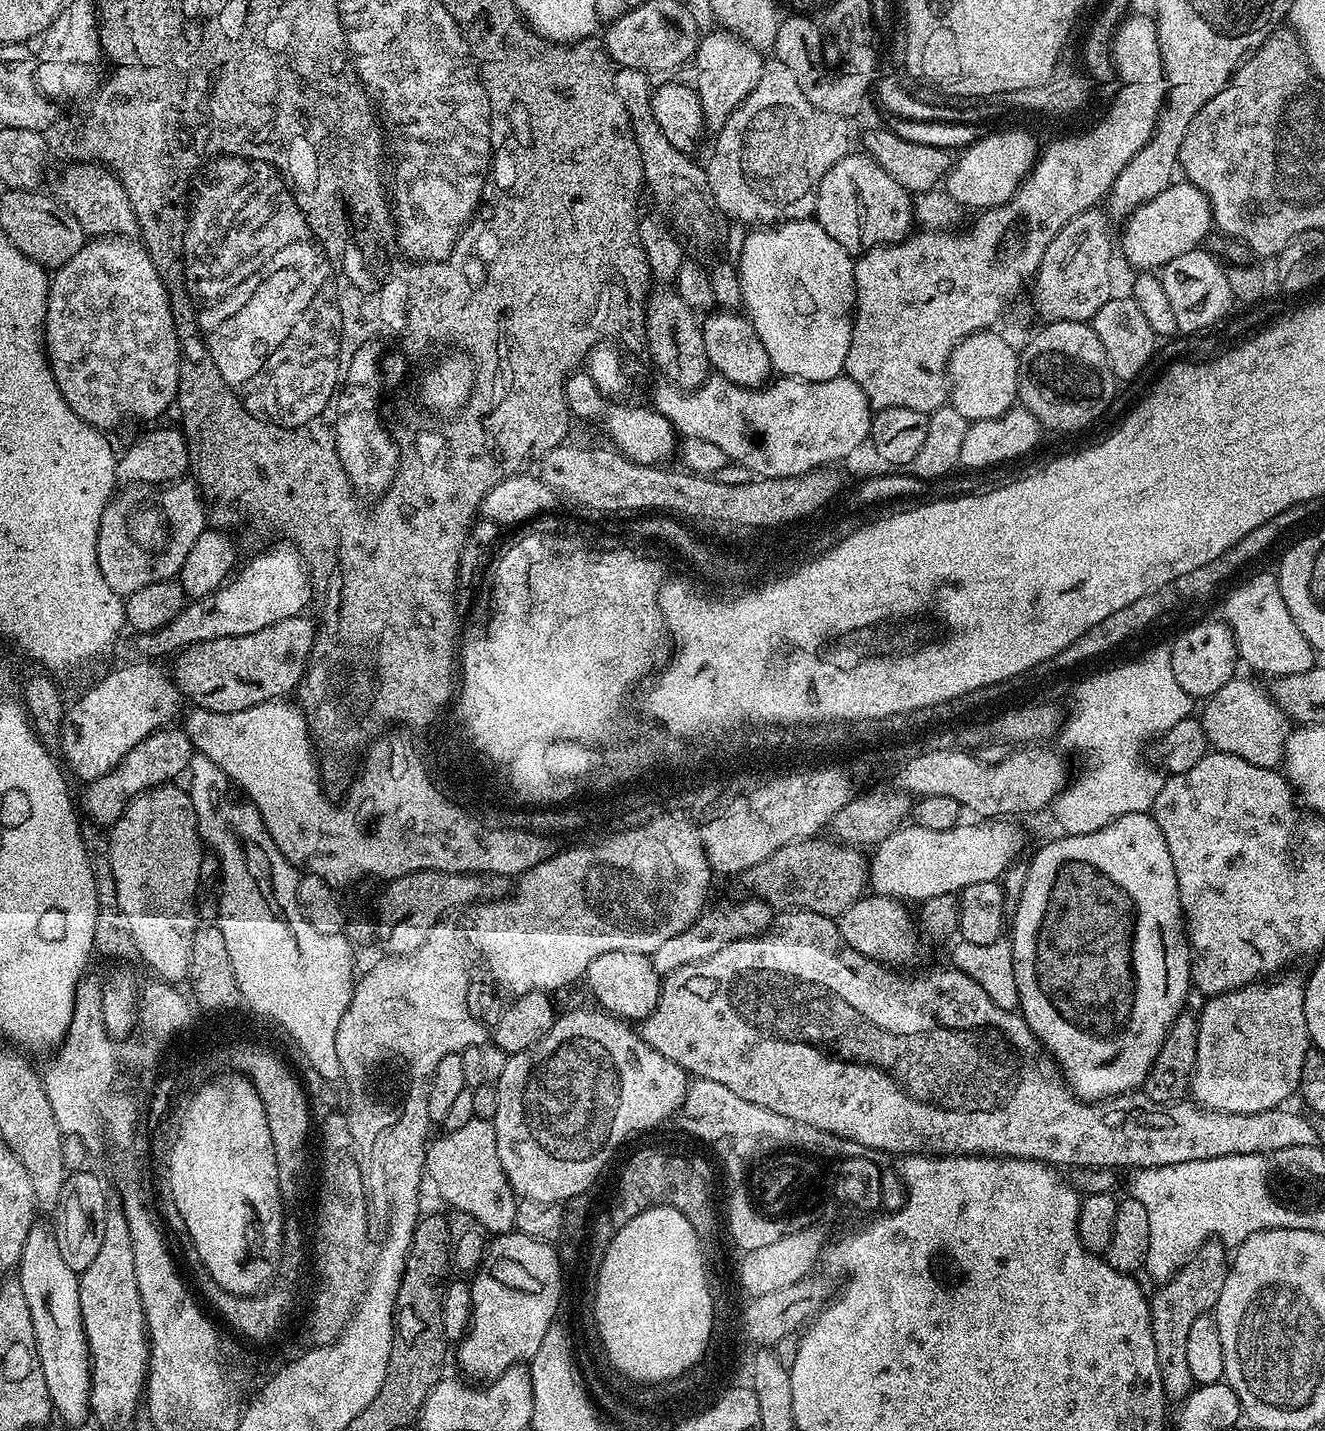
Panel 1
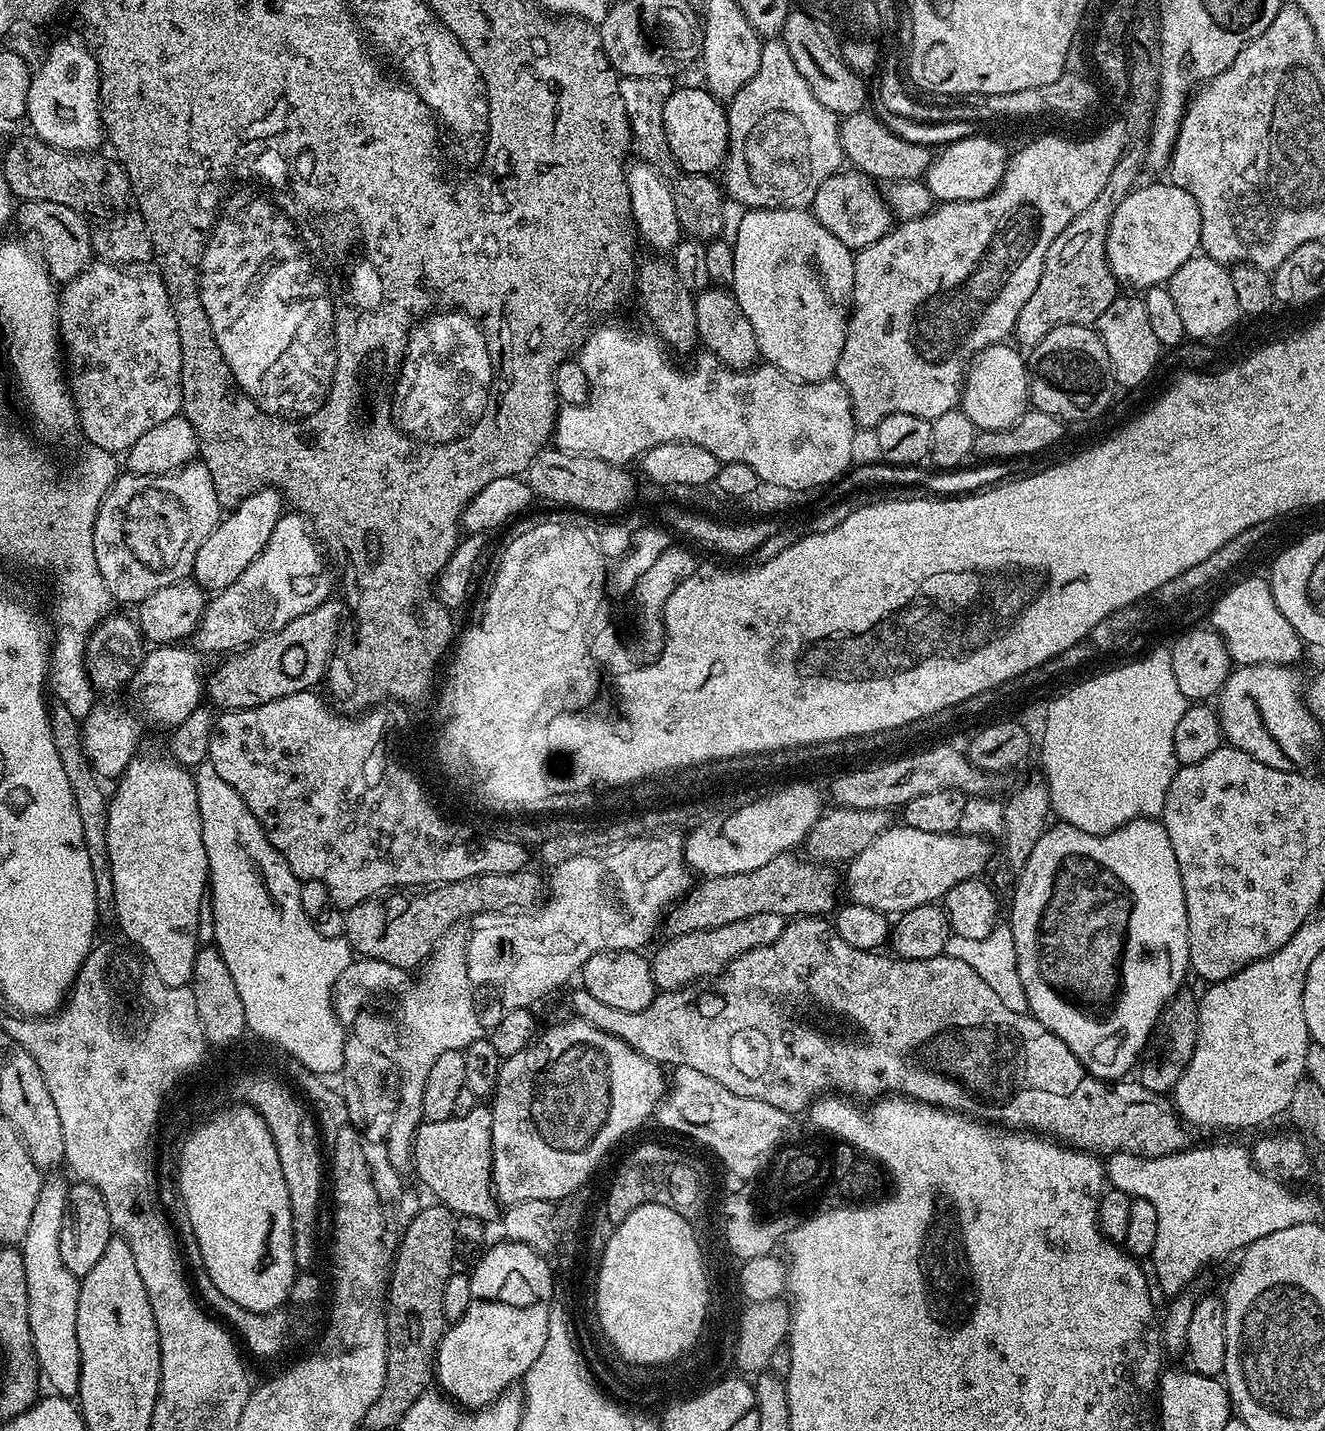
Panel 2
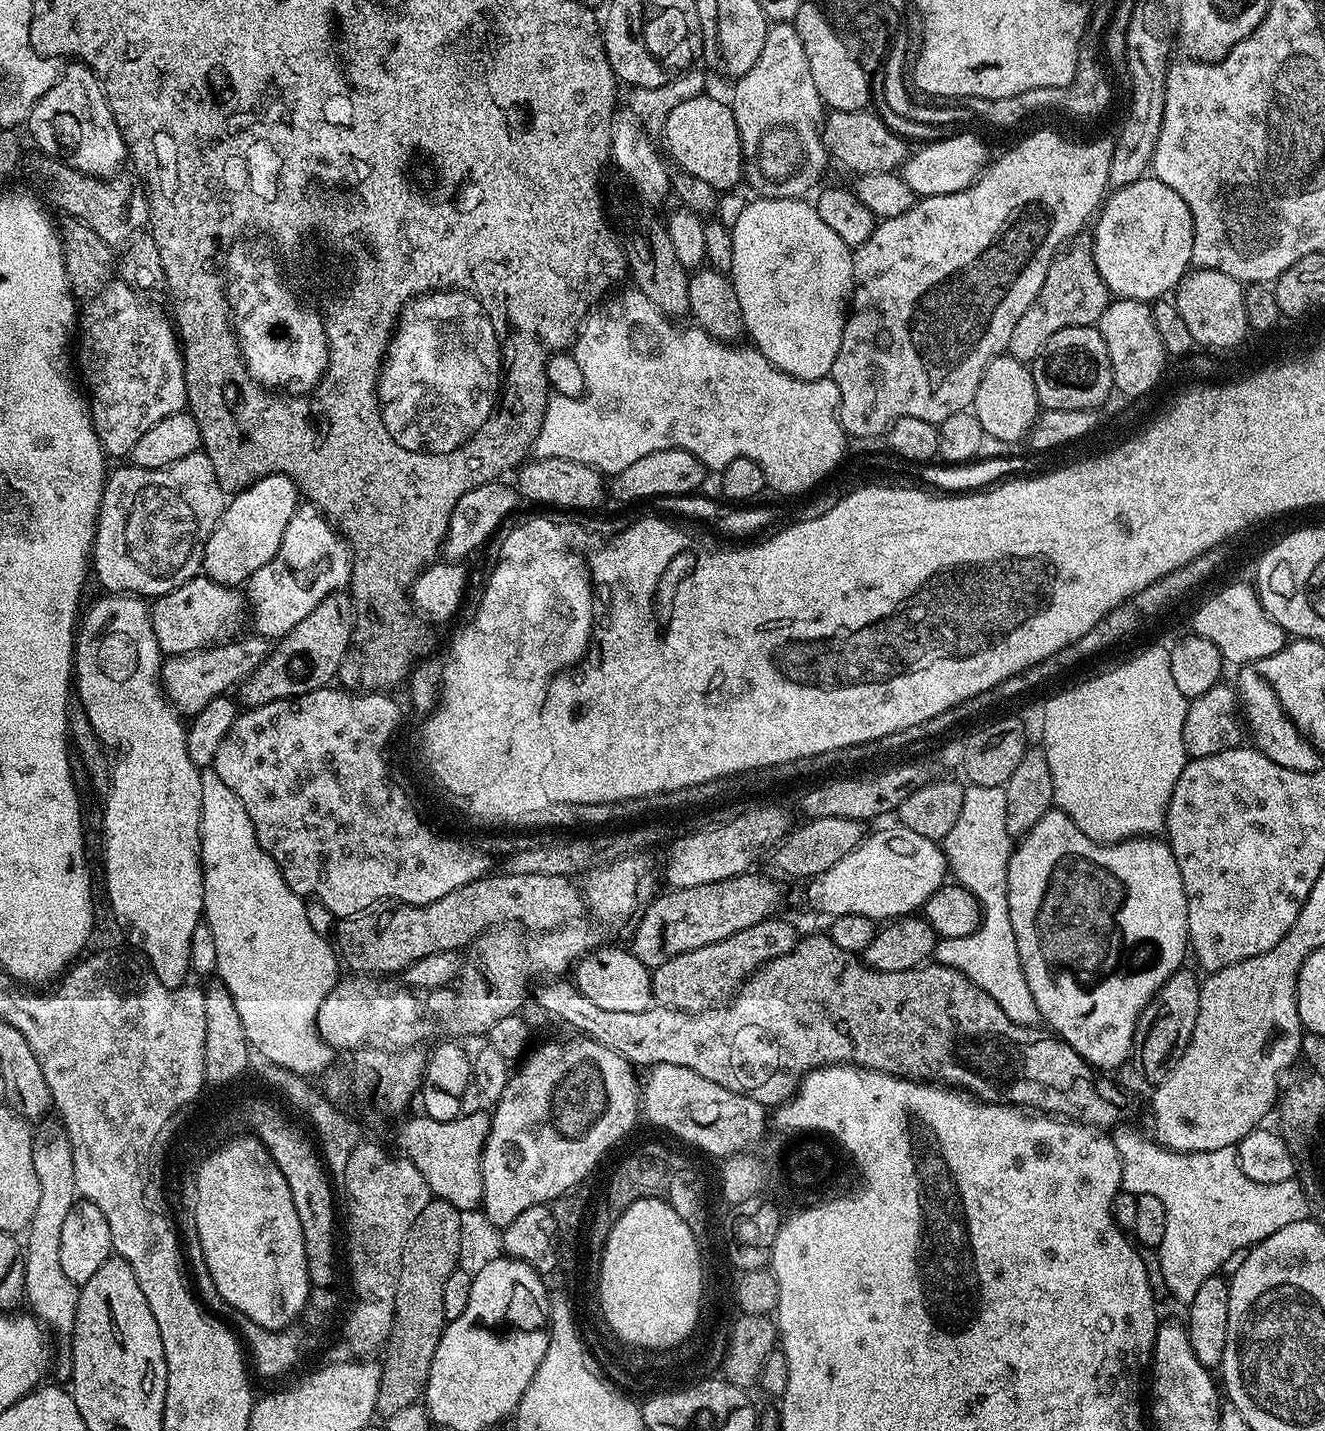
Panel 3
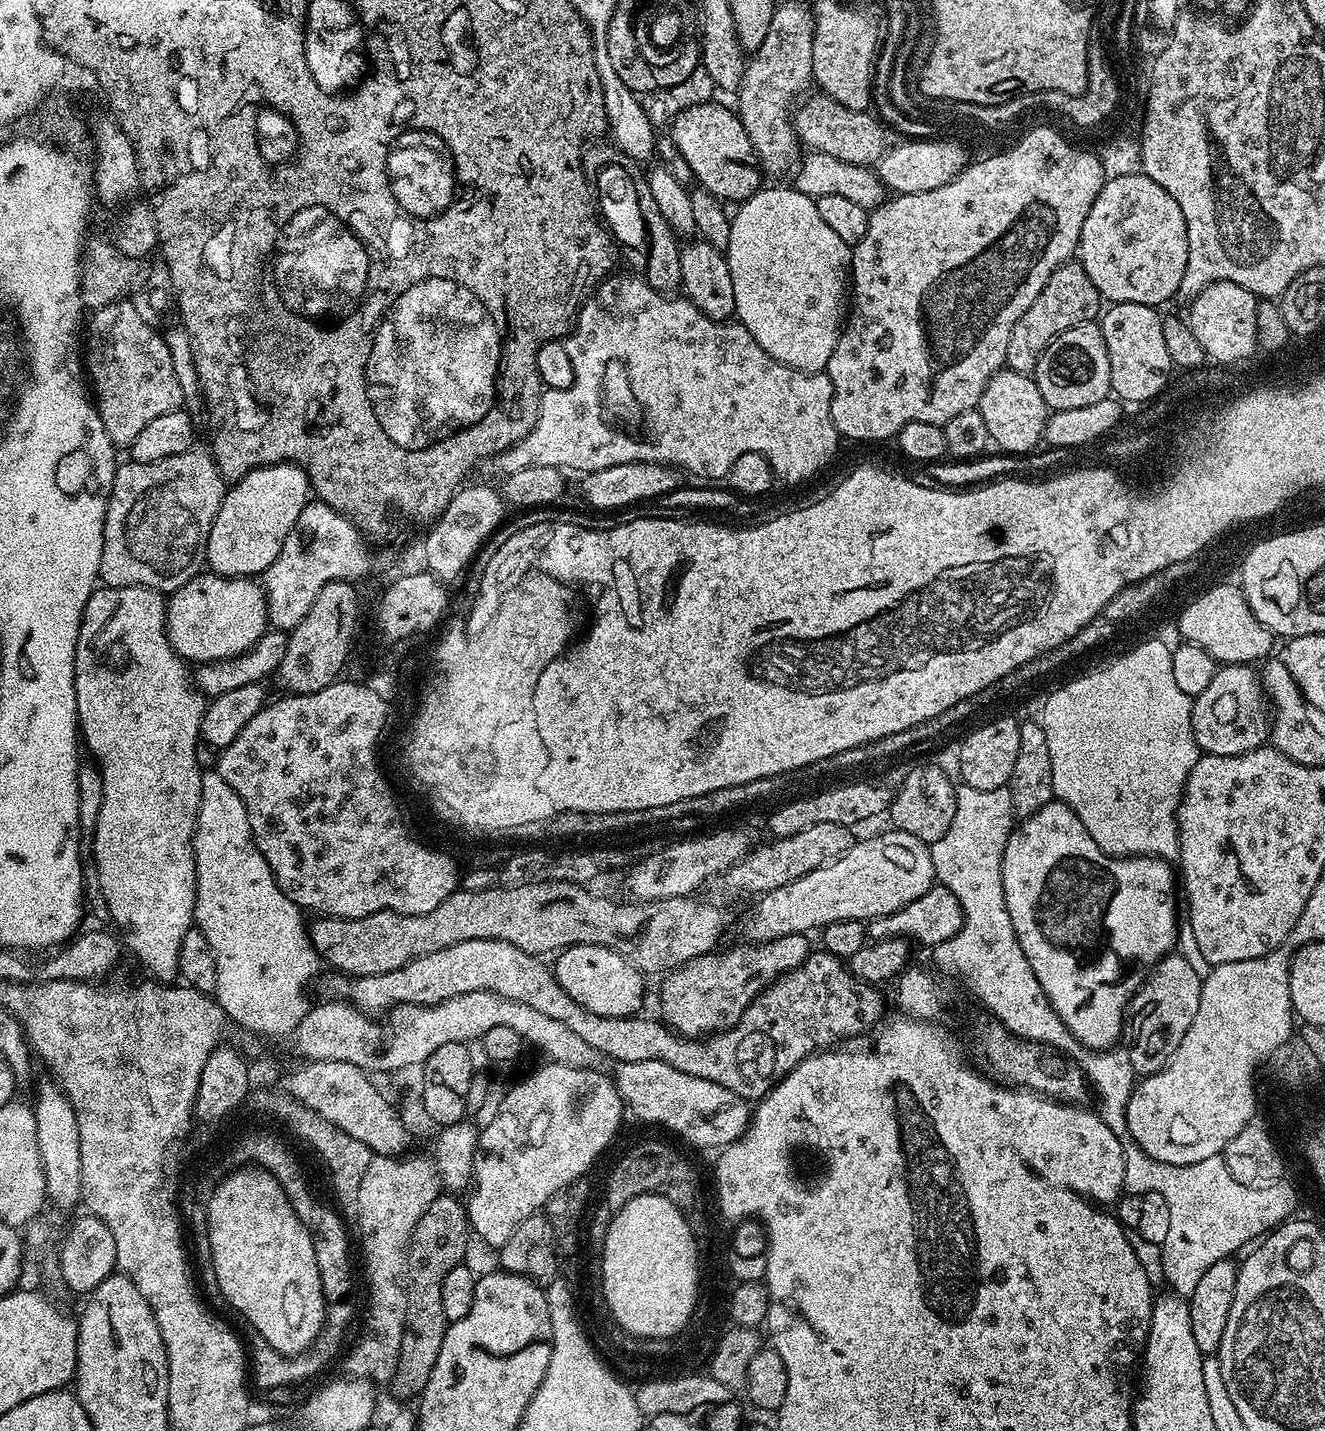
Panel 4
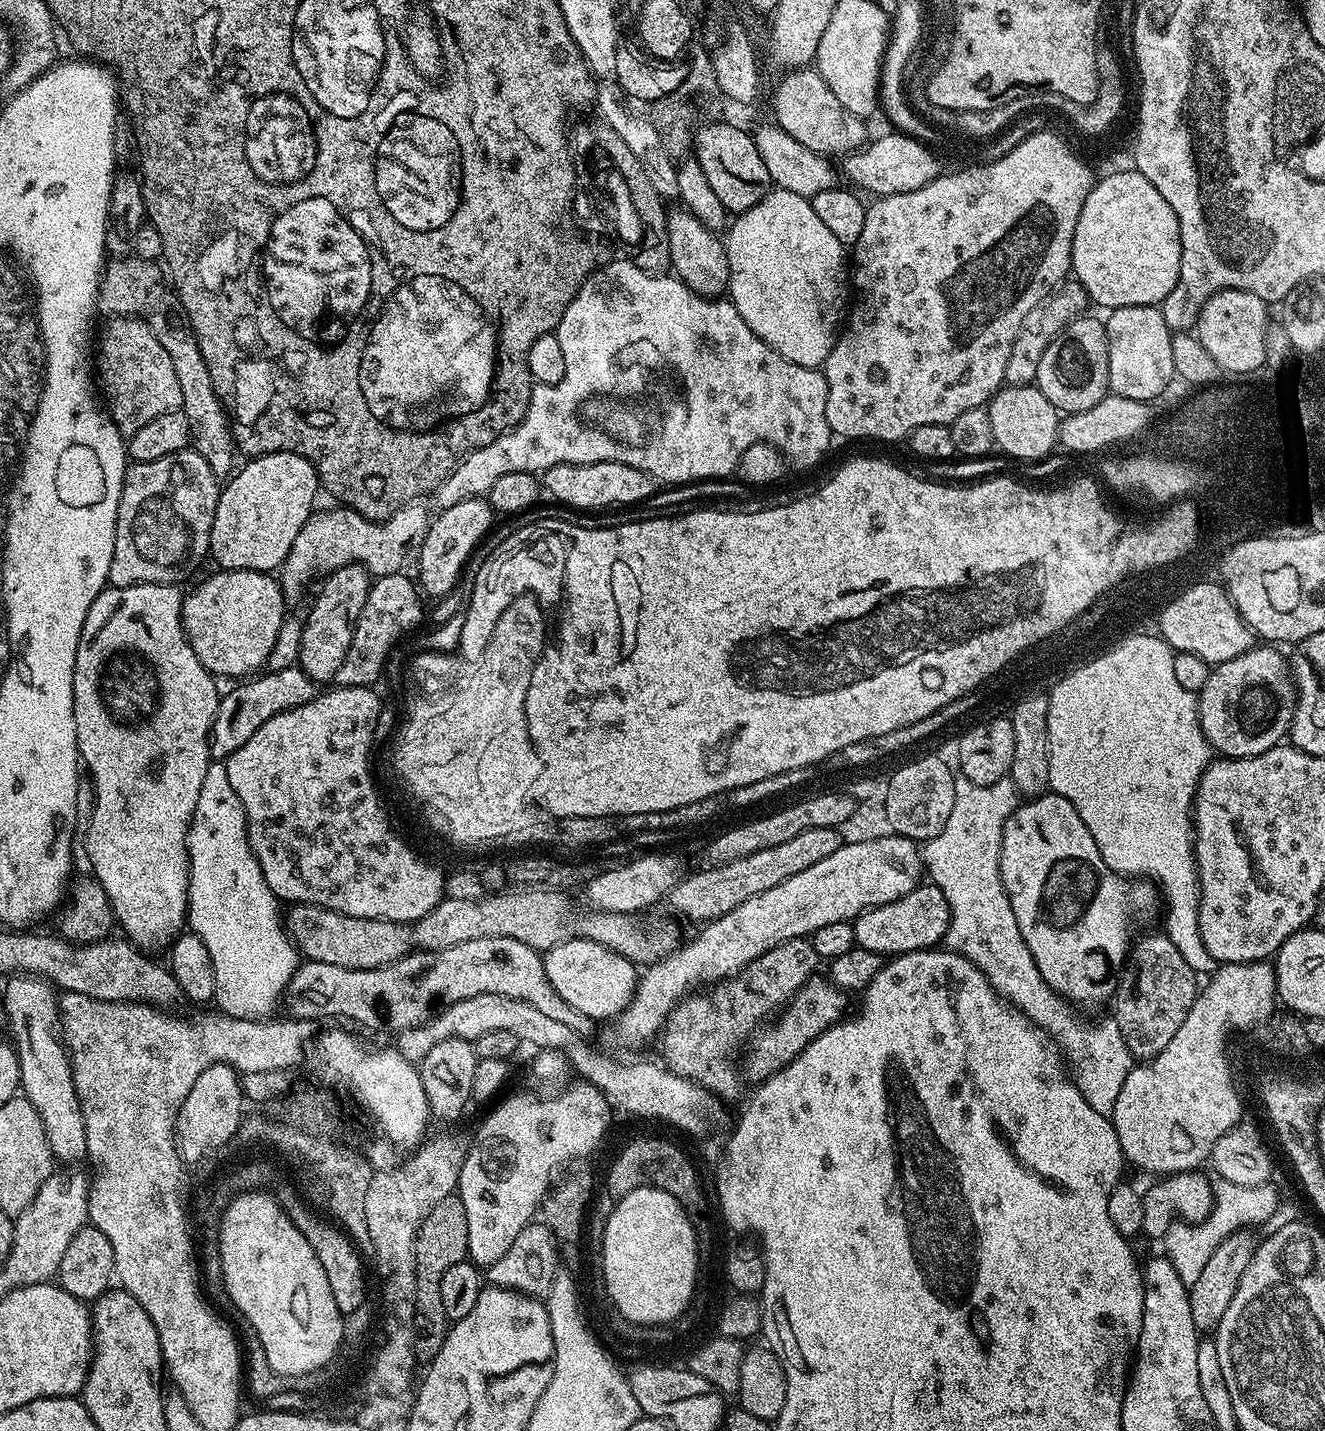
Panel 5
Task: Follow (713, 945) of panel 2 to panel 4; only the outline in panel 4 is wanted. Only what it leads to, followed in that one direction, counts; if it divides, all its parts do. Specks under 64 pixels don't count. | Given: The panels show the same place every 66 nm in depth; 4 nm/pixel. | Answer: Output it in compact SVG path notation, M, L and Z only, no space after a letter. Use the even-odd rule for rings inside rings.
M795 932L773 940L744 942L741 948L728 948L725 952L713 950L672 969L660 984L659 1015L663 1023L673 1032L689 1038L727 1032L742 1018L754 998L766 991L779 976L785 976L806 962L810 951L808 939L805 933Z

